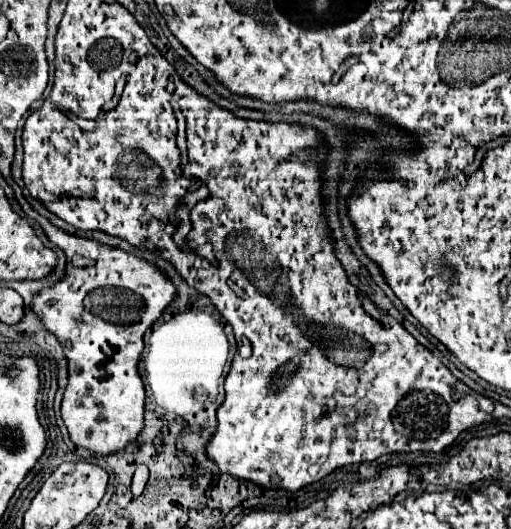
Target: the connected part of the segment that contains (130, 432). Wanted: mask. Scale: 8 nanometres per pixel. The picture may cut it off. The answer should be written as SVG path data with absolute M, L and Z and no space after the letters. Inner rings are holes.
M22 205L26 215L34 219L44 235L66 253L66 273L52 287L38 291L32 297L30 309L40 317L42 325L58 337L64 355L68 359L68 385L62 399L62 419L70 433L70 439L76 447L84 447L98 455L112 455L116 451L126 449L132 441L138 439L144 429L144 383L138 371L138 361L142 355L142 339L146 329L160 317L166 305L176 295L174 285L164 277L164 273L144 261L116 247L102 245L98 241L74 237L58 227L54 227L48 219L30 209L30 205ZM74 257L82 257L82 263L72 263Z

